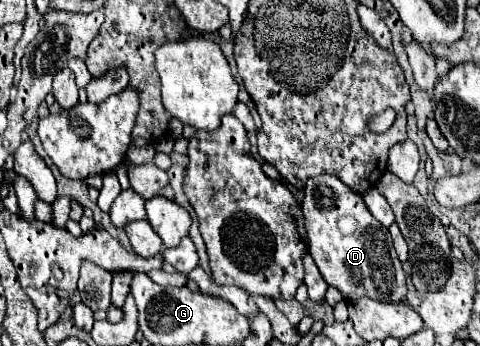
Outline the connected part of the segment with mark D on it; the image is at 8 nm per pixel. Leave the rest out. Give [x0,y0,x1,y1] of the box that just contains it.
[301,174,407,302]

